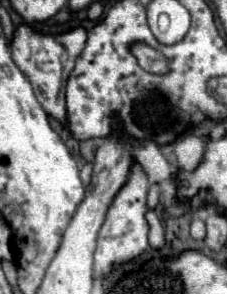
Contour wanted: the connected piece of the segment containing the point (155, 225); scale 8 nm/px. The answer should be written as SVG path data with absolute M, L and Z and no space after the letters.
M147 211L147 221L149 221L149 243L153 251L163 249L163 227L159 223L159 217L155 211Z

